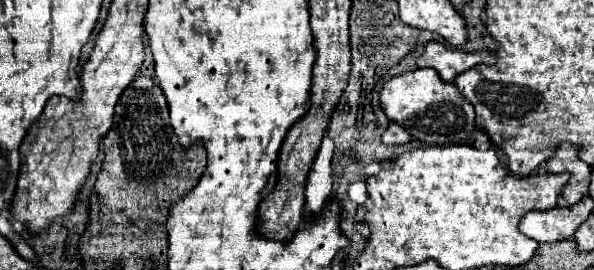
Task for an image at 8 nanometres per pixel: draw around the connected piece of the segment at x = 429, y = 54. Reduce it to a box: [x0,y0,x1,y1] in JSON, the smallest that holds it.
[416,41,494,81]

